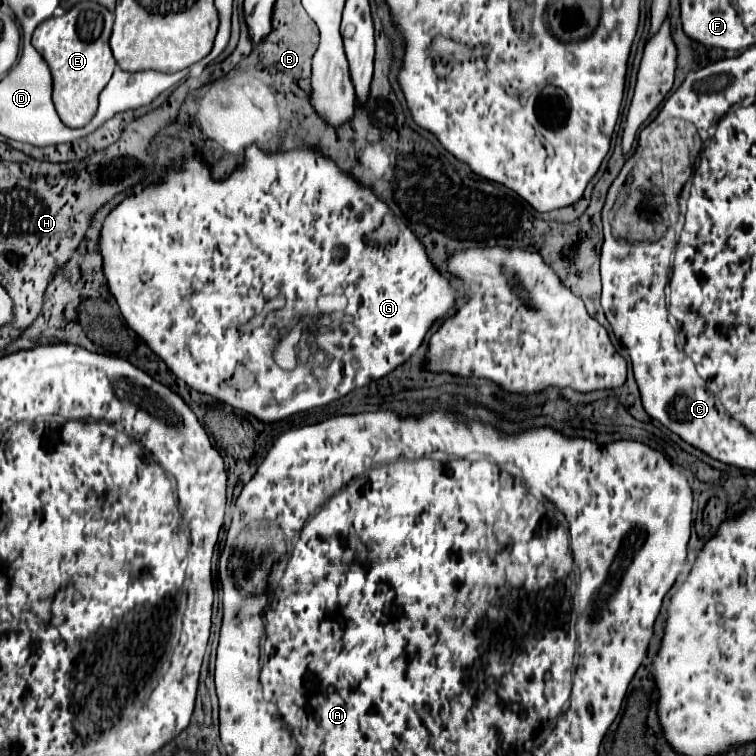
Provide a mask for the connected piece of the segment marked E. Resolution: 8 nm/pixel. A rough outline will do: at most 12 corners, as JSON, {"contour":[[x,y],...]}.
{"contour":[[76,3],[42,21],[32,45],[54,105],[84,127],[114,73],[114,15]]}

